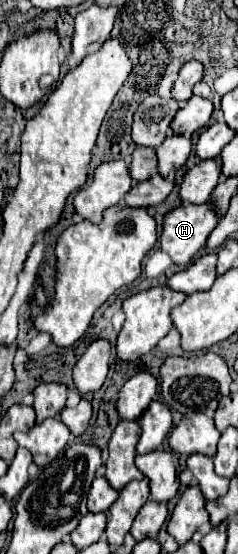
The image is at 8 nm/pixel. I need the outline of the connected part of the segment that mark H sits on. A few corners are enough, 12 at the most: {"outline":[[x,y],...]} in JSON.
{"outline":[[180,204],[164,216],[160,248],[188,266],[220,216]]}

